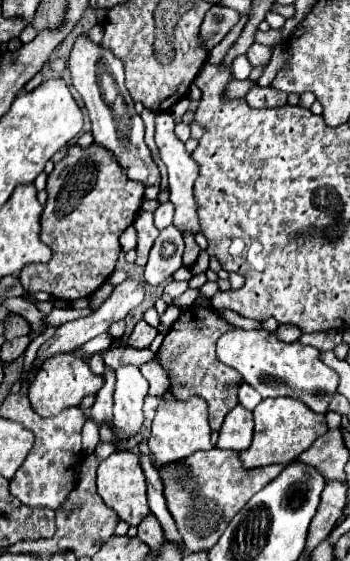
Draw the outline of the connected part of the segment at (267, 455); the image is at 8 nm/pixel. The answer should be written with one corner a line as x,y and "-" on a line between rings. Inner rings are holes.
266,398
254,408
254,438
250,448
240,452
244,468
258,468
268,464
290,464
294,462
310,444
328,430
326,418
310,410
304,402
296,398

